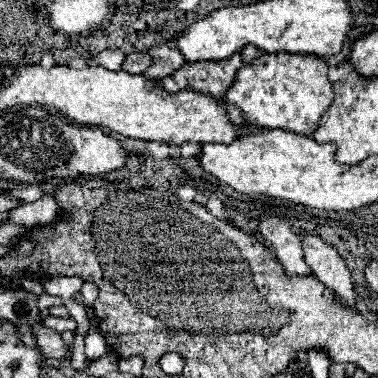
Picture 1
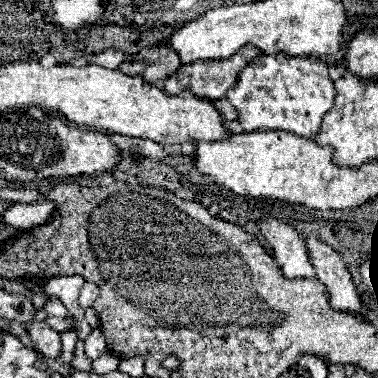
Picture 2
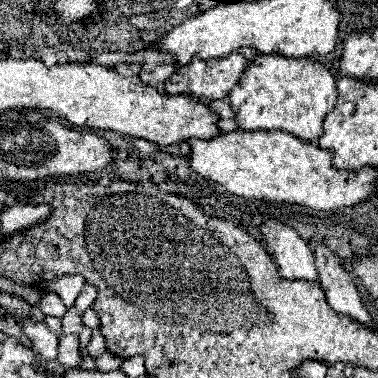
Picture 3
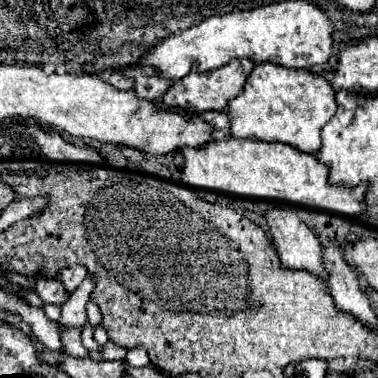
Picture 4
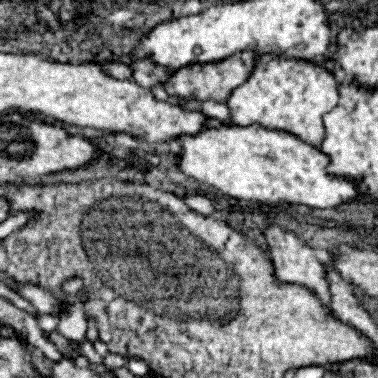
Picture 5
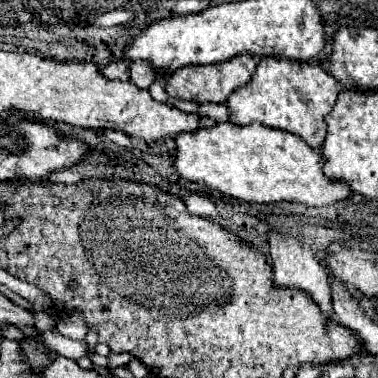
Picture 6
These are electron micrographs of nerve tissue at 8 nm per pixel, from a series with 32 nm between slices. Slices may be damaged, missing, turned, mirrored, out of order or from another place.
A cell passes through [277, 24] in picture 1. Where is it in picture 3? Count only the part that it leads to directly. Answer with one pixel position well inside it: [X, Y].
[298, 24]

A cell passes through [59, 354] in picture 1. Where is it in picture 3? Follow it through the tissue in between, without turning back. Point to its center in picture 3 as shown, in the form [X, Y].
[46, 342]

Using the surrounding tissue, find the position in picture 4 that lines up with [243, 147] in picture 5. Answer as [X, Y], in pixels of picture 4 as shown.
[241, 158]

